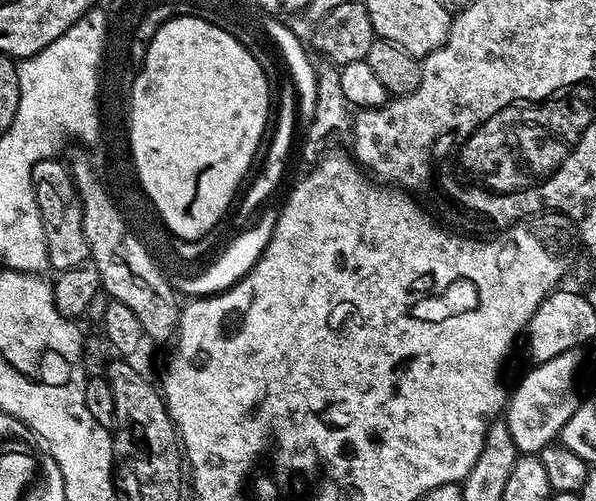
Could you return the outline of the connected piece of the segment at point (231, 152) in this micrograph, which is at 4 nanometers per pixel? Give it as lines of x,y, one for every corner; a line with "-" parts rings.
180,16
161,26
149,43
148,50
145,53
144,77
138,79
136,102
132,105
130,139
136,141
138,169
144,177
144,184
140,189
150,202
151,208
154,207
160,212
160,221
163,227
169,233
177,234
184,241
194,241
198,235
208,234
206,232
223,219
224,212
228,208
229,210
233,208
234,202
249,176
248,168
251,167
252,160
256,157
256,148
259,147
260,140
265,140
264,128
268,125
268,129
270,125
270,117
268,121
270,88
266,75
253,62
250,51
245,49
242,43
230,39
228,34
221,32
216,23
204,24
206,24
206,21
203,17

